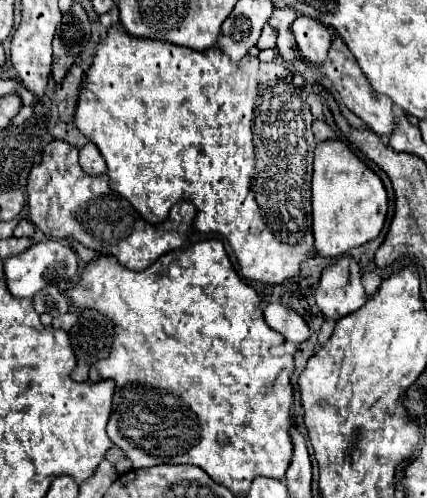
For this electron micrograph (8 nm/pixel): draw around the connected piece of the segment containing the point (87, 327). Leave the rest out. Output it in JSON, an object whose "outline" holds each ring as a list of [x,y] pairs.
{"outline":[[[84,309],[80,319],[70,329],[70,341],[78,359],[76,369],[72,371],[74,381],[88,381],[88,371],[98,359],[106,359],[112,349],[114,325],[112,321],[96,311]]]}

